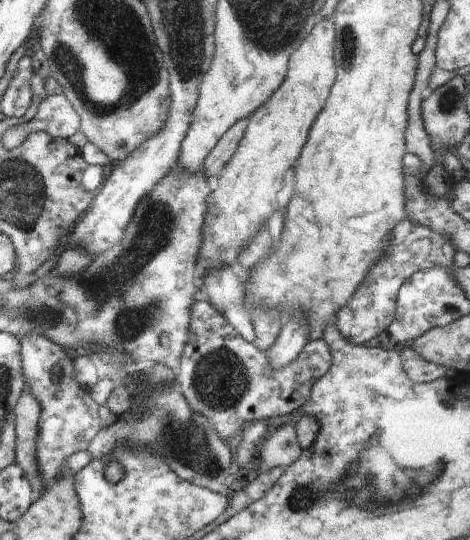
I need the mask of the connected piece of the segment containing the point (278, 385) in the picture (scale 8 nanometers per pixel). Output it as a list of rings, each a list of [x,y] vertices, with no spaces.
[[[200,298],[192,304],[188,339],[175,380],[188,405],[208,418],[227,444],[245,423],[301,411],[309,400],[314,382],[329,370],[331,363],[330,348],[324,339],[319,339],[309,341],[298,357],[284,369],[273,371],[266,351],[247,342],[209,300]]]

